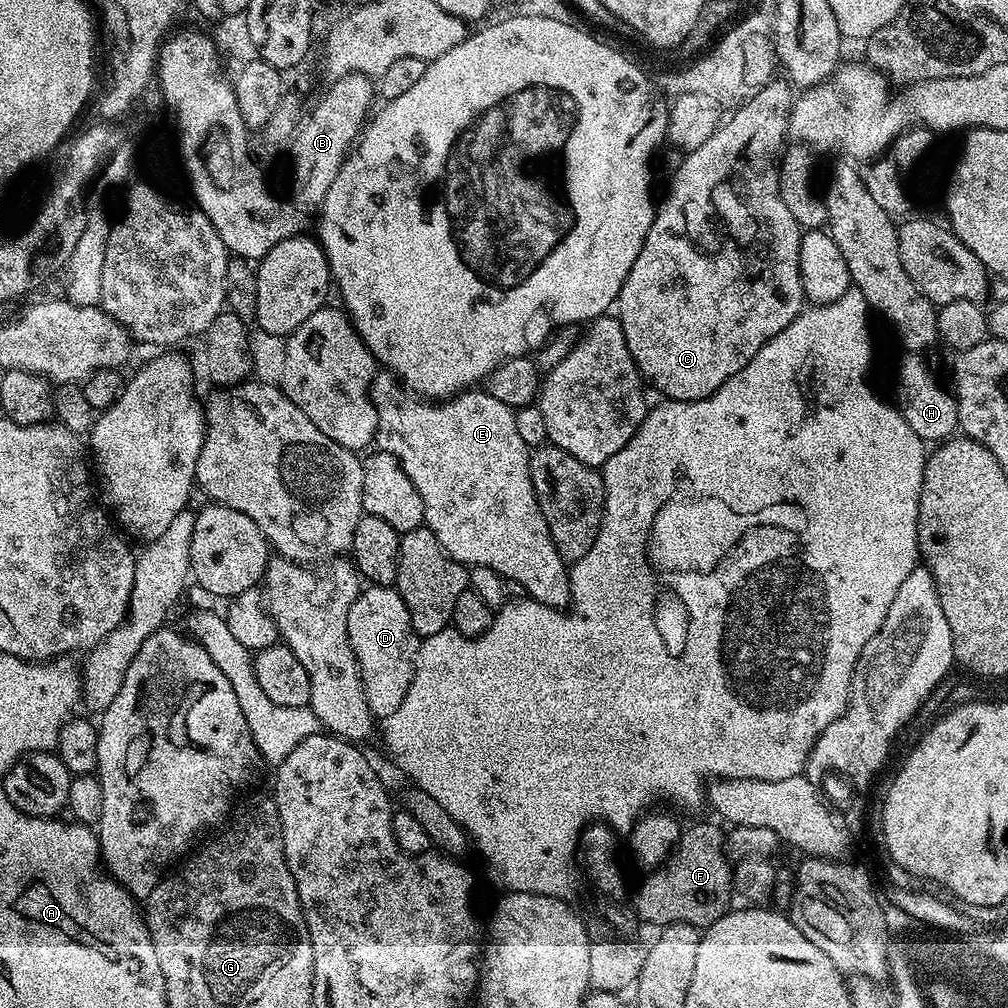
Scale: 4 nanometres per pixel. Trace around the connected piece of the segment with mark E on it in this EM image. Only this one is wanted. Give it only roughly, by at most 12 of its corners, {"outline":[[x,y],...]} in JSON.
{"outline":[[372,377],[375,447],[462,565],[572,598],[514,409]]}

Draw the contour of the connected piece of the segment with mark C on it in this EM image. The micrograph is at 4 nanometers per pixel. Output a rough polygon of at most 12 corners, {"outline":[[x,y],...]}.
{"outline":[[771,79],[671,173],[618,297],[714,394],[805,307]]}

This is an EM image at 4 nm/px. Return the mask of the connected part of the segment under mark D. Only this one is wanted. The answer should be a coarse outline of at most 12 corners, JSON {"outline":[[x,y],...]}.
{"outline":[[368,586],[348,637],[373,717],[410,690],[418,647],[395,587]]}

